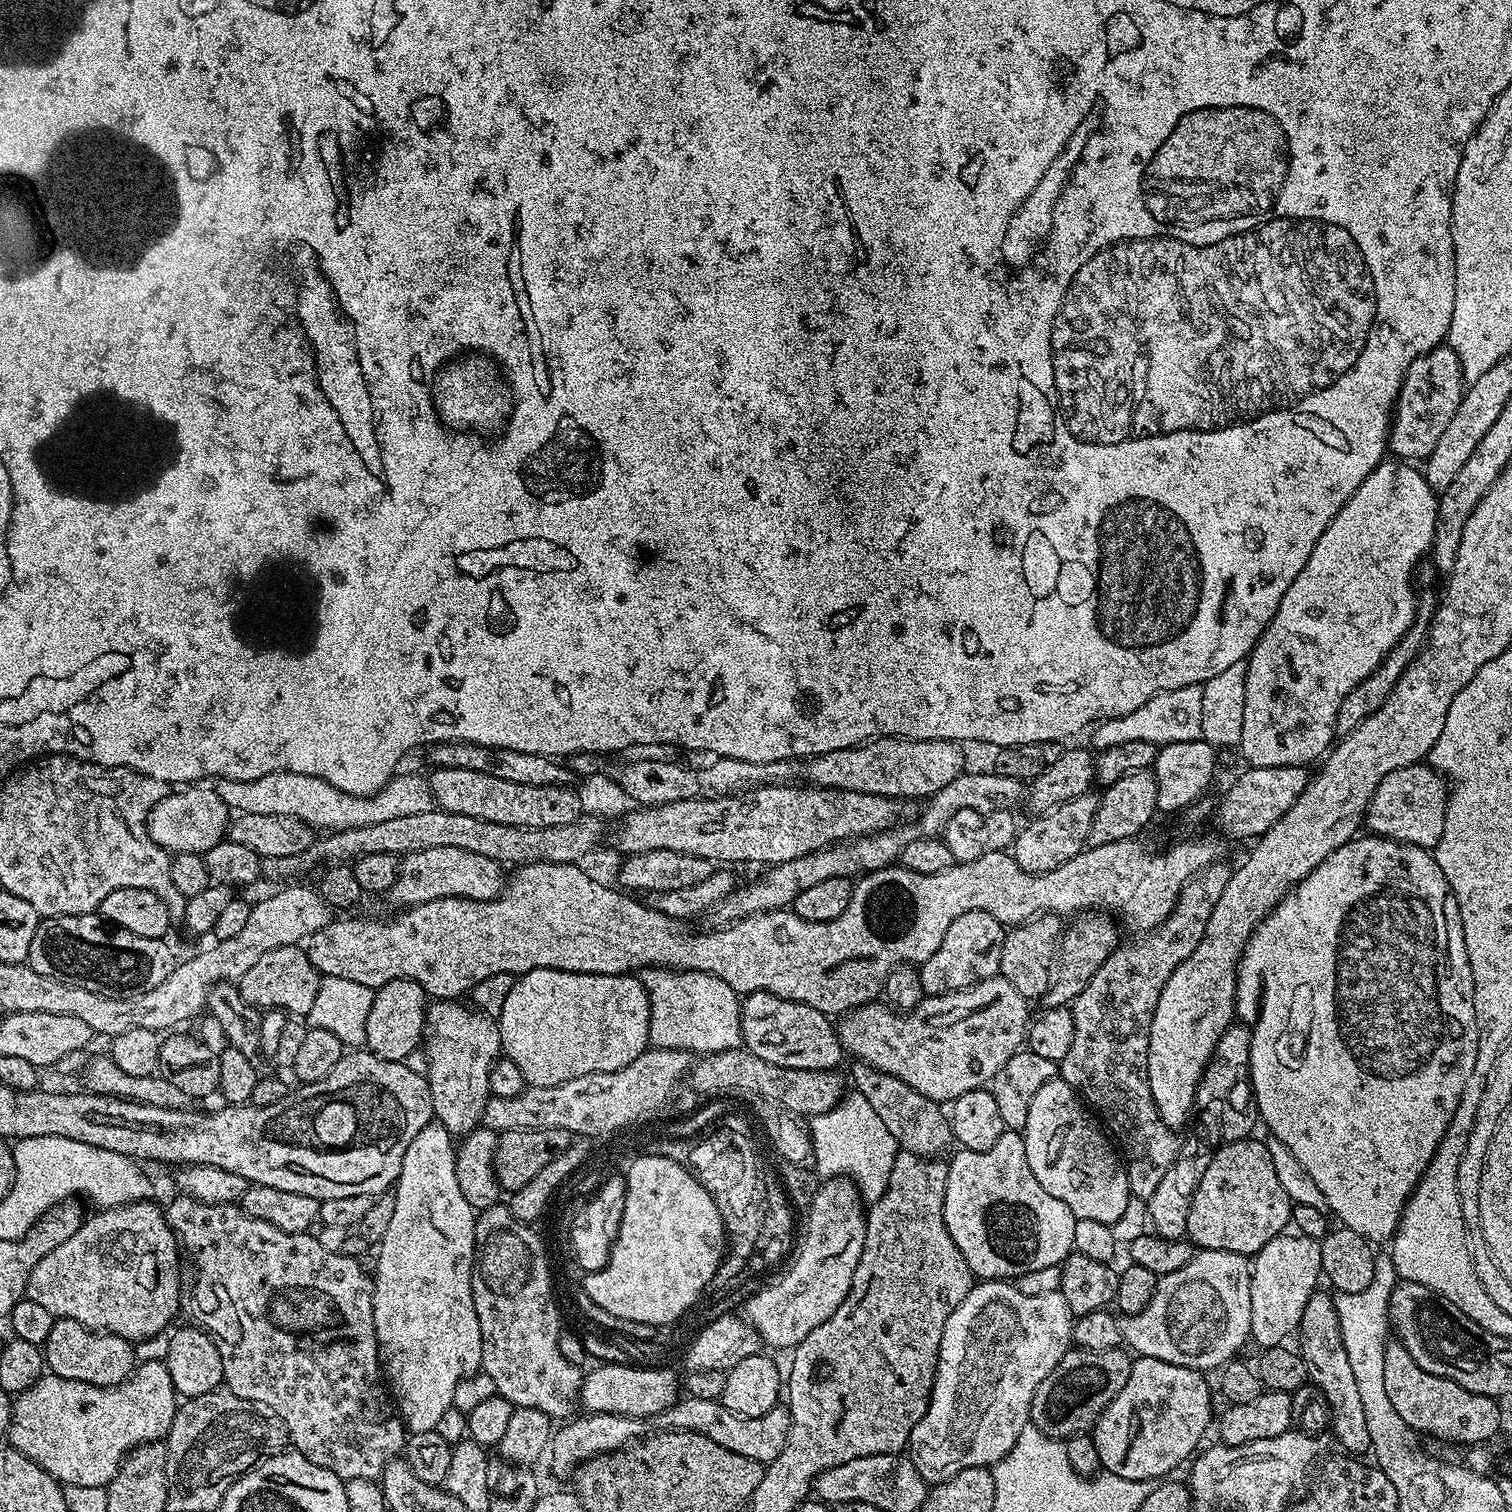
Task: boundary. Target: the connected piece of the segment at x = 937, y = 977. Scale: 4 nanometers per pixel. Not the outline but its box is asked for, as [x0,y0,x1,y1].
[919,910,1005,996]

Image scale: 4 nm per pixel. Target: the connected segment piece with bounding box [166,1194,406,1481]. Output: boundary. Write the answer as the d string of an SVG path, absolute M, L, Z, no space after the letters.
M177 1195L169 1204L166 1204L168 1224L181 1249L186 1253L187 1259L189 1256L200 1271L192 1280L192 1289L189 1292L187 1289L186 1312L188 1308L188 1316L192 1319L189 1321L195 1327L204 1329L218 1346L218 1354L222 1354L223 1387L227 1391L238 1394L238 1398L246 1398L250 1402L261 1404L263 1408L274 1410L274 1414L278 1414L278 1418L282 1418L282 1422L288 1427L291 1447L306 1458L310 1458L310 1462L338 1474L338 1478L342 1481L350 1478L370 1478L379 1481L380 1475L384 1473L390 1461L397 1459L403 1453L406 1429L382 1379L380 1345L376 1342L374 1330L374 1294L372 1293L374 1280L369 1269L367 1272L360 1265L362 1263L357 1257L324 1249L322 1242L315 1235L278 1230L278 1226L270 1226L270 1222L262 1222L262 1218L247 1216L244 1209L235 1203L208 1204L205 1201L196 1200L191 1195Z

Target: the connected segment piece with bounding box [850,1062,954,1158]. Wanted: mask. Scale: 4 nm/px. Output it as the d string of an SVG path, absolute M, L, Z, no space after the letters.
M859 1062L853 1063L851 1066L853 1067L852 1080L850 1076L851 1087L853 1084L856 1087L853 1089L862 1098L866 1098L866 1102L870 1102L870 1106L874 1106L874 1114L878 1114L878 1118L882 1118L886 1130L890 1130L890 1134L894 1134L897 1145L903 1151L936 1158L944 1154L940 1152L946 1151L950 1146L953 1147L952 1127L945 1109L940 1109L943 1107L937 1101L926 1098L926 1094L918 1094L918 1090L906 1086L906 1082L902 1082L874 1066Z

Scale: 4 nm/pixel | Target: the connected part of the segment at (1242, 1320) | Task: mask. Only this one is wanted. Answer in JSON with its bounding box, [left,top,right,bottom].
[1123,1248,1250,1369]

